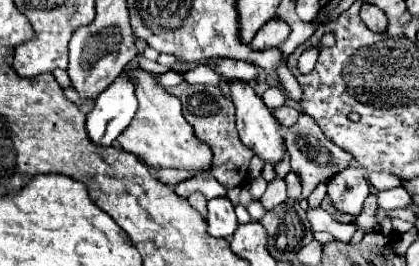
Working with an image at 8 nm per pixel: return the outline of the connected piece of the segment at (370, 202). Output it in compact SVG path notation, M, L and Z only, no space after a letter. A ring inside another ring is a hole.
M371 193L371 195L365 199L363 211L355 217L355 223L357 223L358 229L349 242L351 244L361 241L365 235L365 229L377 227L377 195L375 195L375 193Z

